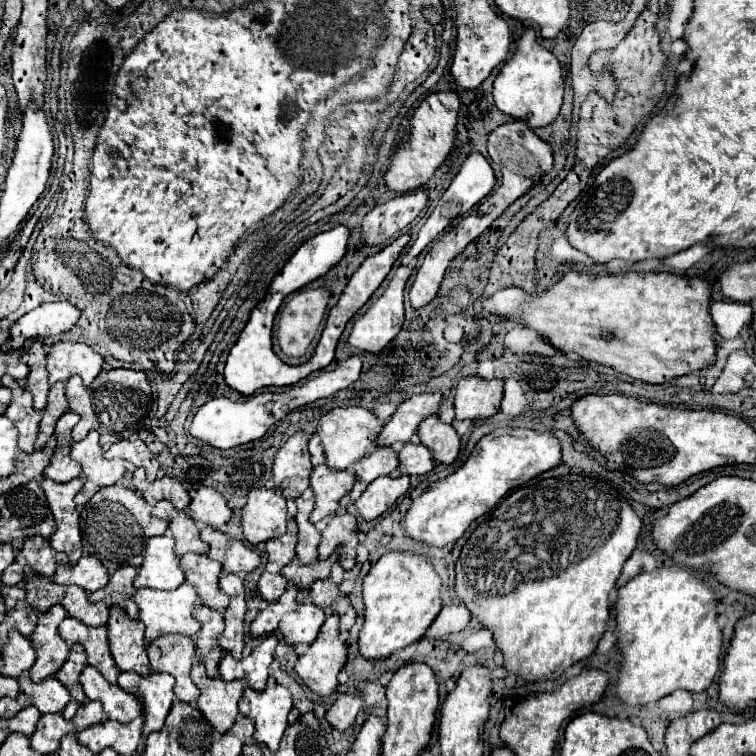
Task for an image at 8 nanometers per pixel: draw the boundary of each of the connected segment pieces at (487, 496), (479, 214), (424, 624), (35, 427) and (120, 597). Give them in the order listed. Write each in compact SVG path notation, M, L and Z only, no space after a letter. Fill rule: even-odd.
M511 427L495 429L473 447L463 467L453 475L431 483L425 493L413 499L403 519L403 531L411 539L433 547L455 543L477 517L489 513L509 491L519 489L559 463L561 445L553 433L535 433L531 429Z
M511 121L511 123L499 125L495 131L491 131L487 149L489 149L491 159L501 167L503 181L489 197L485 197L473 211L469 211L455 227L451 227L447 233L443 233L431 245L431 249L425 255L425 261L423 261L421 269L415 275L415 283L409 291L409 301L411 301L413 309L421 309L427 303L431 303L439 293L439 287L441 287L441 281L445 277L445 271L447 271L449 263L475 237L479 237L515 199L519 199L523 193L527 193L533 187L533 183L537 183L545 173L549 173L553 169L553 149L551 149L551 145L545 143L541 137L537 137L535 131L531 131L527 127L527 123L523 123L523 121Z
M407 553L383 555L363 579L365 623L357 639L359 655L365 659L385 659L393 651L417 643L441 611L439 591L441 579L431 561Z
M3 375L1 377L1 385L11 389L13 393L13 399L5 411L5 415L15 423L15 427L19 429L19 449L25 451L25 453L31 453L35 451L33 449L33 443L35 443L35 437L37 437L37 431L39 431L39 419L41 419L41 413L33 409L33 399L29 395L27 389L23 389L15 379L11 379L9 375Z
M129 565L119 567L111 575L109 583L103 589L99 589L99 591L89 595L89 601L91 603L103 601L103 603L107 603L107 607L119 605L127 613L129 619L137 619L137 611L139 609L135 607L135 601L133 601L133 595L135 595L133 579L135 579L135 575L137 575L135 567L129 567Z

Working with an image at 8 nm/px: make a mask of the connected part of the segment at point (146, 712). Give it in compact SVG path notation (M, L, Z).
M127 671L119 675L117 685L123 691L139 697L143 705L143 719L145 719L143 735L163 729L165 717L173 703L175 679L171 679L171 675L151 673L147 677L141 677L141 675L135 675L133 671Z

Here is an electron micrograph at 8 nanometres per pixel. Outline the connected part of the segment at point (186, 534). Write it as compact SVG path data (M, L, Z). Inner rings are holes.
M159 501L151 509L151 515L167 521L171 537L175 539L175 555L177 557L181 557L185 553L199 553L199 555L207 553L207 543L203 543L199 539L197 523L191 521L185 511L175 511L175 507L171 507L171 503Z

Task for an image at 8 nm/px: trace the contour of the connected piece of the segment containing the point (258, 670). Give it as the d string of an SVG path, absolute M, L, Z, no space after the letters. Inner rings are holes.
M269 635L265 637L249 657L245 659L231 659L231 655L221 657L219 661L219 675L223 681L247 681L253 691L263 691L267 677L269 677L269 665L273 661L273 651L277 647L277 637Z

